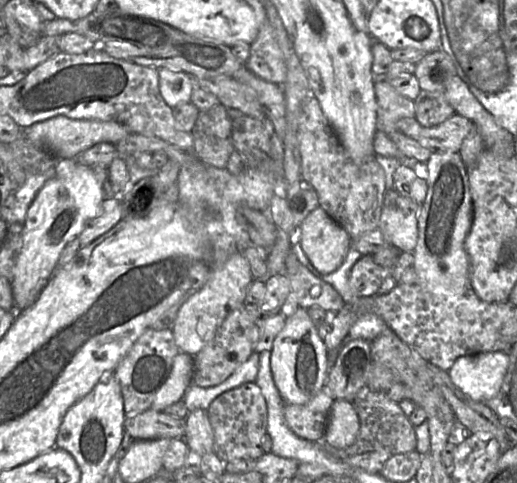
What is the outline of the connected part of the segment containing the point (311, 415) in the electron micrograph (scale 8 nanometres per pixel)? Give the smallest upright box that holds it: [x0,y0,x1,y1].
[283,386,333,441]

